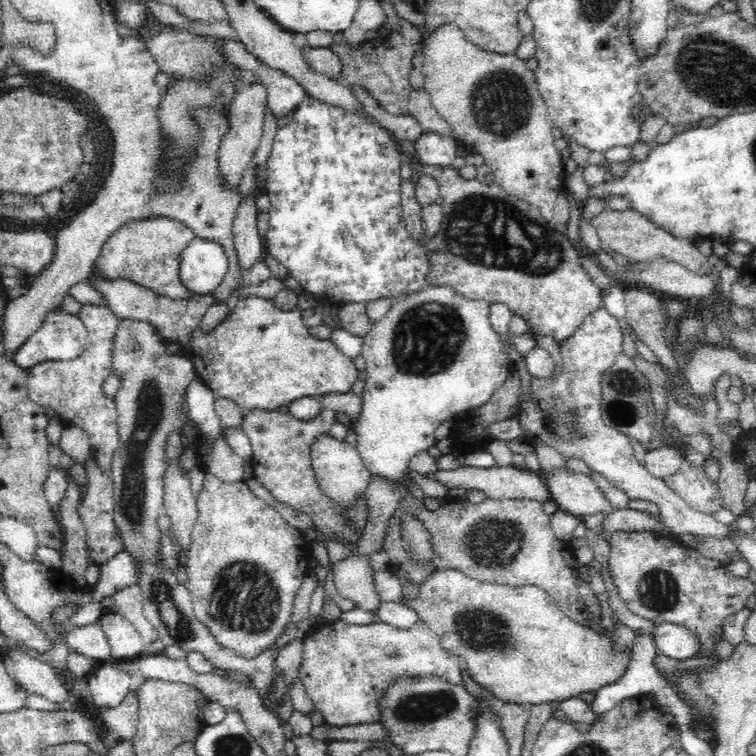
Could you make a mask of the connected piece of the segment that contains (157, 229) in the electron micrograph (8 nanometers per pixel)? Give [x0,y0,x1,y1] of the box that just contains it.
[96,218,196,300]

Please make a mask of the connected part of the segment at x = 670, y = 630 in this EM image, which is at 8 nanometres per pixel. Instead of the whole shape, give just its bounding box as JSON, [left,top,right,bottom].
[650,624,702,660]

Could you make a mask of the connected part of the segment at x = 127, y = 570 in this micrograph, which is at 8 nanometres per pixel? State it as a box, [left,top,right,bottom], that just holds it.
[90,552,138,604]

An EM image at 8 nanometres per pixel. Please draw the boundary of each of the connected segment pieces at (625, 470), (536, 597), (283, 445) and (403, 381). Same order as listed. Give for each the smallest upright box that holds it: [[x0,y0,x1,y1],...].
[[514,306,734,540],[408,568,630,706],[242,408,370,546],[350,286,514,482]]

